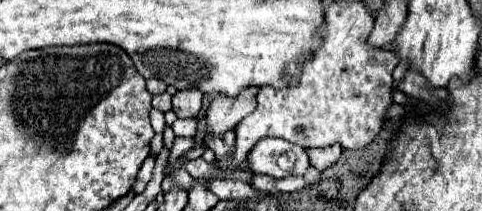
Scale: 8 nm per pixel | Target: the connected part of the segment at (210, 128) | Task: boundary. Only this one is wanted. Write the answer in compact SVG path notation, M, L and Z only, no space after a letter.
M249 87L243 91L239 97L227 97L227 95L217 95L209 109L207 109L207 131L211 135L223 135L225 131L233 129L243 117L247 117L251 111L255 111L255 97L259 89Z

